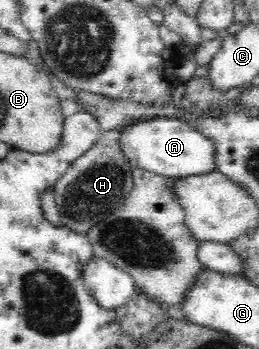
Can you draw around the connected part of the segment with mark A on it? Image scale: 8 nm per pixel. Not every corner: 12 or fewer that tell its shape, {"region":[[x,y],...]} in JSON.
{"region":[[185,120],[124,127],[135,167],[178,179],[218,171],[213,141]]}

